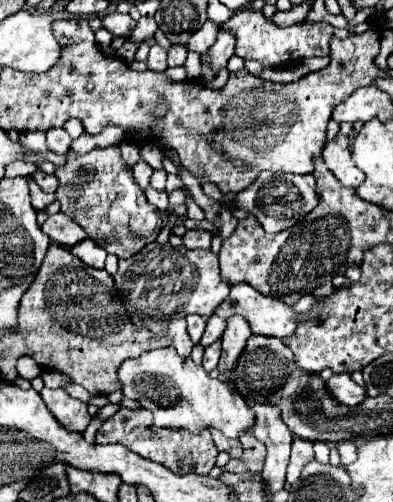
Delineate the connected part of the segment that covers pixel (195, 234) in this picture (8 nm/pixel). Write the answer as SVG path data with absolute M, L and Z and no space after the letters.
M188 230L184 236L184 246L188 250L196 250L196 248L202 248L202 250L210 250L210 240L212 240L212 234L206 232L206 230Z

